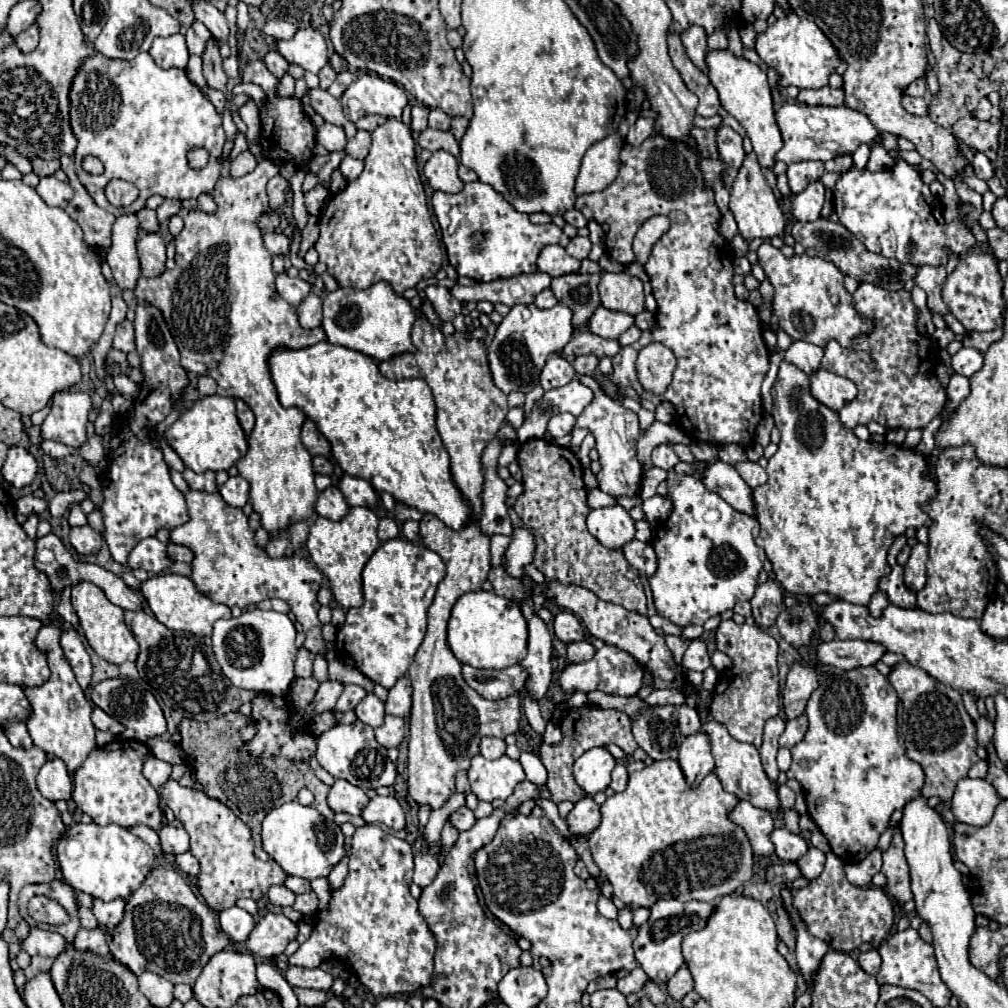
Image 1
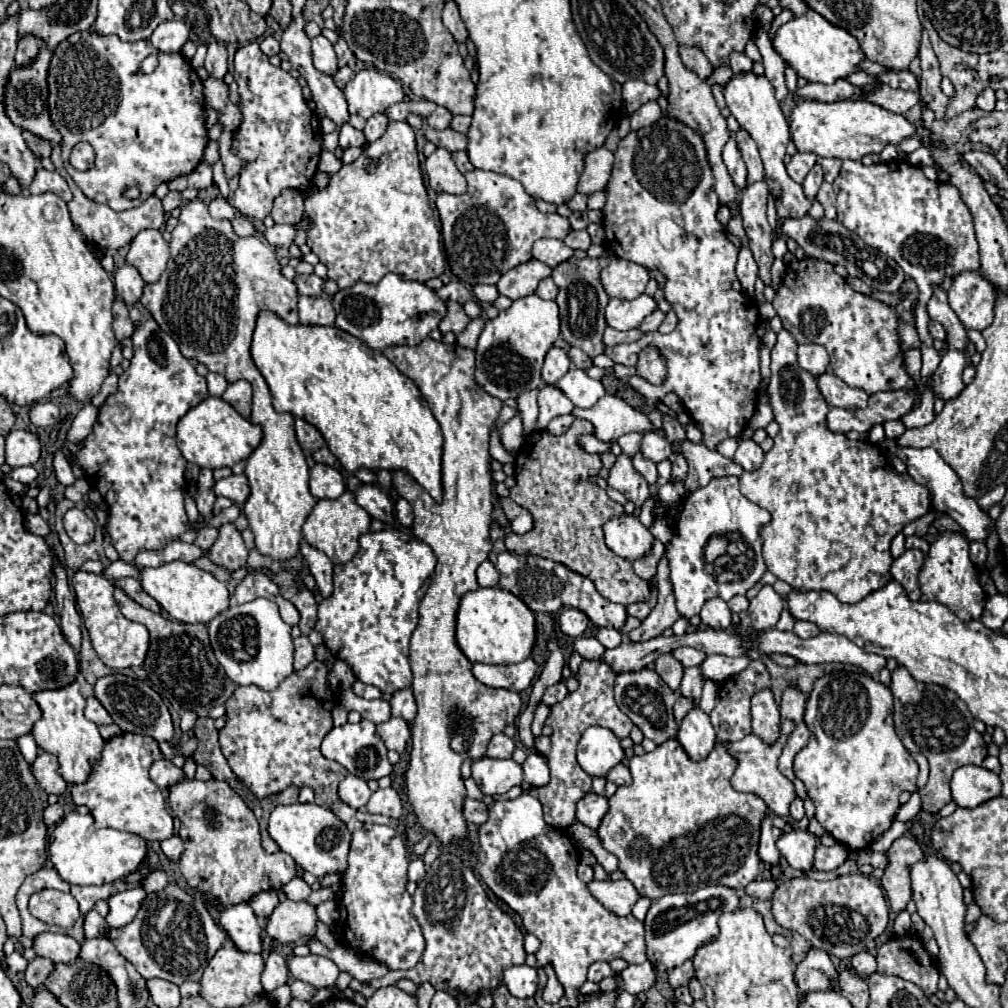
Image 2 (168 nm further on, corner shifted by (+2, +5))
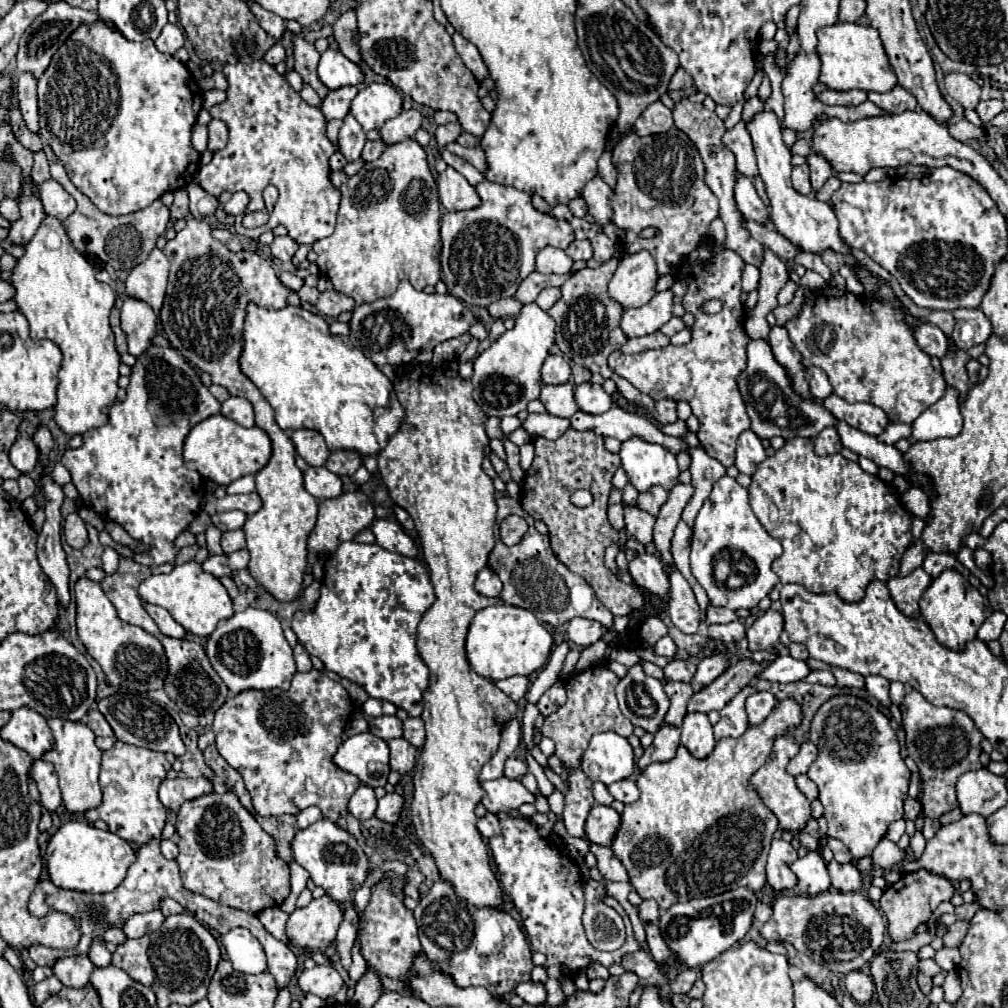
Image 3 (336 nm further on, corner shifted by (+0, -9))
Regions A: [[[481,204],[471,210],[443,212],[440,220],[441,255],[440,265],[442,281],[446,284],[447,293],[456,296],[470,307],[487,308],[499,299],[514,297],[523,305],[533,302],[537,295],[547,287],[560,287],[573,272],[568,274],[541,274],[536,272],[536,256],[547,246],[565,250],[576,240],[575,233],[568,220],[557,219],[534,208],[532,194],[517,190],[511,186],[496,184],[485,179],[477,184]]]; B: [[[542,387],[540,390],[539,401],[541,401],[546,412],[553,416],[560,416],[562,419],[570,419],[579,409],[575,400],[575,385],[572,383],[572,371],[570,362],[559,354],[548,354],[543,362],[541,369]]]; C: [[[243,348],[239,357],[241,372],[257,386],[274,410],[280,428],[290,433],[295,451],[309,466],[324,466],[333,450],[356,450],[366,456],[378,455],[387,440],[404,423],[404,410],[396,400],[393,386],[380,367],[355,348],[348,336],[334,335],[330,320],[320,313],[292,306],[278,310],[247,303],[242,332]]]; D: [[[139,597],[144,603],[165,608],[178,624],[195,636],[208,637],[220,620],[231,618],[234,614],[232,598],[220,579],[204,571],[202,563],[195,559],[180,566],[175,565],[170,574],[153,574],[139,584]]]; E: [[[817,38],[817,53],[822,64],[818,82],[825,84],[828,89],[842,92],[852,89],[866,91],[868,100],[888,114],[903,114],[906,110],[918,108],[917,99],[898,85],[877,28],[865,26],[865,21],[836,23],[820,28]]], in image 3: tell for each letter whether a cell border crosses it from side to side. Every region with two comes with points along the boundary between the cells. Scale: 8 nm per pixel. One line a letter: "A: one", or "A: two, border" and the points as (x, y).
A: two, border (535, 271), (518, 286), (514, 296)
B: two, border (571, 381), (556, 383), (542, 385)
C: two, border (290, 433), (298, 428), (315, 429), (322, 435), (329, 451)
D: one
E: two, border (897, 85), (888, 91), (870, 90), (868, 92)

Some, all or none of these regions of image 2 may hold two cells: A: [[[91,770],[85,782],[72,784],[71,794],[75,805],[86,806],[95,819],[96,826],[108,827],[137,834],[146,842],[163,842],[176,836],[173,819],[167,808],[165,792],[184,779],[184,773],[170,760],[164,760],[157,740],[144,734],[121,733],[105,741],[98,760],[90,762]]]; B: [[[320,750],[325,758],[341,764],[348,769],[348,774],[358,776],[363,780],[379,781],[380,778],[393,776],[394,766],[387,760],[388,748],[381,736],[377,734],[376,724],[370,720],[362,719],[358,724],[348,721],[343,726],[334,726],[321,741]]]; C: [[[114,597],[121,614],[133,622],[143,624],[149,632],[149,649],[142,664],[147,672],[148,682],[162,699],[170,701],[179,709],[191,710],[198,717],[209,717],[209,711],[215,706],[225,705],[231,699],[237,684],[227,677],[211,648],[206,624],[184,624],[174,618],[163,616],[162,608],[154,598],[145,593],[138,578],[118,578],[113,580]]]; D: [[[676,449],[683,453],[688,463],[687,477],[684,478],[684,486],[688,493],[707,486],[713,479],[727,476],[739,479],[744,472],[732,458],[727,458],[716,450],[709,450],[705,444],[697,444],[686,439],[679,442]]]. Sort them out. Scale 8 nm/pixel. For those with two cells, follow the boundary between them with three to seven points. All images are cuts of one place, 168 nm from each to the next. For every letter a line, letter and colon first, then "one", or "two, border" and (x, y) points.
A: two, border (162, 758), (157, 759), (149, 767), (148, 775), (164, 792)
B: one
C: two, border (114, 589), (122, 589), (137, 603), (152, 611), (161, 612)
D: one

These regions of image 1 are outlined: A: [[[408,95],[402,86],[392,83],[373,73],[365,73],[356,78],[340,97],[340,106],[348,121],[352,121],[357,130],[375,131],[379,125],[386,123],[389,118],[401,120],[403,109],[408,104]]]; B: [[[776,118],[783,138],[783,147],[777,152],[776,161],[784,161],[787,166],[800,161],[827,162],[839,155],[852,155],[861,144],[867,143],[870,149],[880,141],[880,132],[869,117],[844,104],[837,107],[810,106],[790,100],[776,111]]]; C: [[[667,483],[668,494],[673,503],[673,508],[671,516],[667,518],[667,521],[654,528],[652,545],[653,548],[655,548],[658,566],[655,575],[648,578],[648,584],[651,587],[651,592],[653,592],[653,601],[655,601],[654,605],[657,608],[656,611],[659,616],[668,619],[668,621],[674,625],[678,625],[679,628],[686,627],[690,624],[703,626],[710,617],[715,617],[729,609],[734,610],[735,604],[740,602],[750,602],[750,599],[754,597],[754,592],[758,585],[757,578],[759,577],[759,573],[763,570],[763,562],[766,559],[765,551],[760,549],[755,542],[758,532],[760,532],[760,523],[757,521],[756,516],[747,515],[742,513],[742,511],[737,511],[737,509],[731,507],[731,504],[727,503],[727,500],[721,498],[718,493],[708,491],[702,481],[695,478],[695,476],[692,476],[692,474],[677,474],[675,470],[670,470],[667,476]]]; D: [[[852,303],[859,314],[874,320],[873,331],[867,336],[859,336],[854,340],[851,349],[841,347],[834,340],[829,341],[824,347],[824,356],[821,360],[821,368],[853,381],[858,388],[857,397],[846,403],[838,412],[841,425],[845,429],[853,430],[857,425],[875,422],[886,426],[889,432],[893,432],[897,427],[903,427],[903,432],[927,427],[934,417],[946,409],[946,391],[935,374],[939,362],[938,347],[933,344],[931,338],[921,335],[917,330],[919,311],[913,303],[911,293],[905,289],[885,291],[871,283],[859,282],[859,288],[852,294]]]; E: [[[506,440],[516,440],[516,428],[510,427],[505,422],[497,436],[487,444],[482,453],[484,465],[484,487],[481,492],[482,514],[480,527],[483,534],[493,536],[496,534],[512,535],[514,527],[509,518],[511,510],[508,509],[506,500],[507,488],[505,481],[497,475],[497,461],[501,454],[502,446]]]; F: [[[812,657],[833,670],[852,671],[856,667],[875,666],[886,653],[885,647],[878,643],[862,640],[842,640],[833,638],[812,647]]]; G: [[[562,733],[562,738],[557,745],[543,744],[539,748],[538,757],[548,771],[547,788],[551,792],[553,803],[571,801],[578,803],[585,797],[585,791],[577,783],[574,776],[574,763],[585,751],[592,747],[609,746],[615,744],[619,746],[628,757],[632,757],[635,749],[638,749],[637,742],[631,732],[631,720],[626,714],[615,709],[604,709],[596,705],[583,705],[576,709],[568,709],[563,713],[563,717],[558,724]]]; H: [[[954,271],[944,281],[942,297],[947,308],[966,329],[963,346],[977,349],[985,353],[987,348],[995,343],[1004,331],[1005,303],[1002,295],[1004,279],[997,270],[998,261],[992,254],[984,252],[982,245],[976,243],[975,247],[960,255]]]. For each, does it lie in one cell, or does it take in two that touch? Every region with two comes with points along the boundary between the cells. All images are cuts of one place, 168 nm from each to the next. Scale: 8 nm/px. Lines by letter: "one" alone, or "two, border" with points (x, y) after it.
A: two, border (390, 117), (373, 113), (363, 115), (354, 123)
B: one
C: one
D: one
E: one
F: one
G: one
H: two, border (1001, 327), (998, 326), (986, 331), (974, 330), (966, 332)

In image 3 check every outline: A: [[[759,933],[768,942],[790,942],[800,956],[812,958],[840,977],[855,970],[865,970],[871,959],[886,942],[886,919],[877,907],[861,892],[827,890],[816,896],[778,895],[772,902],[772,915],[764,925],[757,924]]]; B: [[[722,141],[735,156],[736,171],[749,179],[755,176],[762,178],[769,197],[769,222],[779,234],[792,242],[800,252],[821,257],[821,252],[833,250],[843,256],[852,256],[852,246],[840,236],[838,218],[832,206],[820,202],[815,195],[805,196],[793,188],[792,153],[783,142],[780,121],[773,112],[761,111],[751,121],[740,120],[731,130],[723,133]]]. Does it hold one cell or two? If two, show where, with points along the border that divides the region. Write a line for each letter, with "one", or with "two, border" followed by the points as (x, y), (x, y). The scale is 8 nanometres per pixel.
A: one
B: two, border (746, 121), (745, 127), (753, 146), (758, 175)

